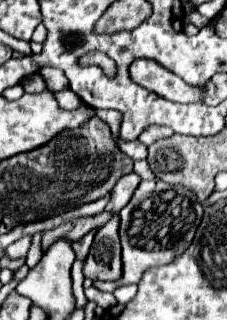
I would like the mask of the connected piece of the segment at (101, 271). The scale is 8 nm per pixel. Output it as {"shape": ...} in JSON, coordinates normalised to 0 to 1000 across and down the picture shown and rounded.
{"shape":[[[498,672],[419,734],[401,784],[374,809],[374,866],[445,878],[524,878],[533,841],[533,766],[524,766],[524,672]]]}

